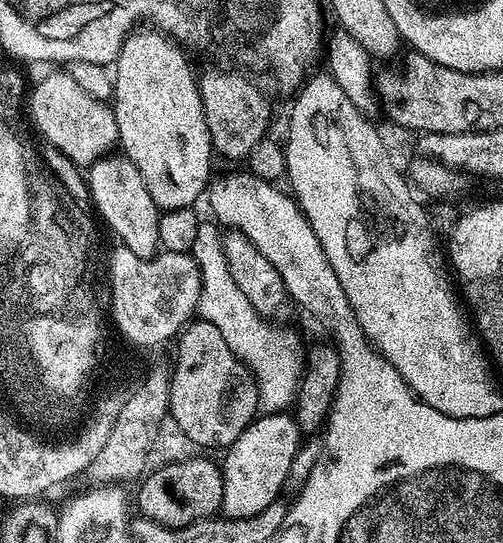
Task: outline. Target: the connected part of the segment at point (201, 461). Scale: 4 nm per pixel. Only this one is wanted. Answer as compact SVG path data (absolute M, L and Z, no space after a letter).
M193 456L166 464L164 468L149 473L140 484L136 498L134 494L134 506L140 509L143 517L151 518L163 526L185 526L203 518L211 518L220 510L224 472L210 459Z

